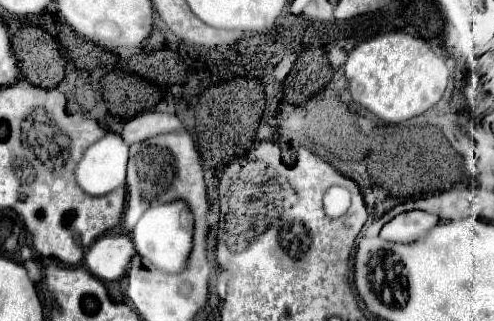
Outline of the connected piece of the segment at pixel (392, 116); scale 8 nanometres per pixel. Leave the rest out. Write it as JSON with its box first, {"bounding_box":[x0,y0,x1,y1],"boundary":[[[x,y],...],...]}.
{"bounding_box":[345,31,449,123],"boundary":[[[387,31],[361,41],[349,51],[345,77],[355,103],[363,105],[385,123],[403,123],[439,103],[449,81],[449,69],[445,61],[431,51],[427,41],[403,31]]]}

